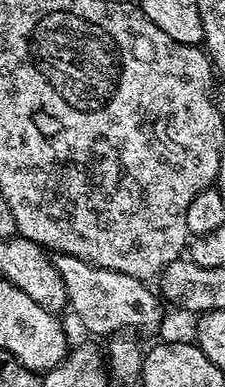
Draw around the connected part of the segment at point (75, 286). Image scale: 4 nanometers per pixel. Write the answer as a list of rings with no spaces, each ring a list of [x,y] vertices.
[[[55,253],[53,254],[52,260],[54,262],[54,266],[56,267],[56,271],[60,271],[60,279],[64,279],[64,291],[66,292],[66,299],[68,302],[69,312],[74,312],[76,316],[78,316],[78,321],[83,325],[84,328],[87,329],[90,333],[95,333],[98,337],[104,337],[103,339],[109,338],[111,335],[122,335],[127,331],[132,331],[128,329],[135,329],[138,333],[150,333],[152,334],[159,328],[159,325],[162,321],[162,317],[164,314],[164,307],[158,303],[158,299],[160,301],[159,294],[155,292],[153,293],[150,290],[151,286],[147,284],[147,282],[141,281],[140,279],[136,279],[132,275],[124,275],[120,271],[108,271],[104,267],[96,267],[95,265],[90,265],[84,259],[76,259],[72,255],[64,255],[63,253]]]

